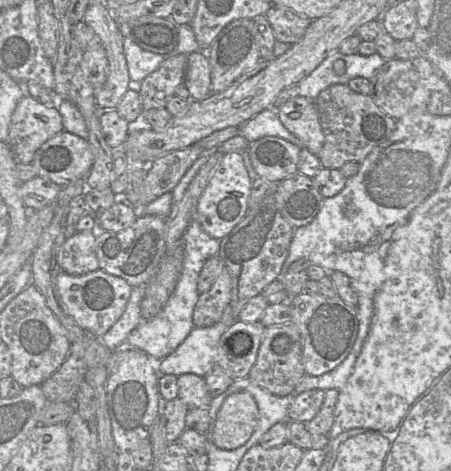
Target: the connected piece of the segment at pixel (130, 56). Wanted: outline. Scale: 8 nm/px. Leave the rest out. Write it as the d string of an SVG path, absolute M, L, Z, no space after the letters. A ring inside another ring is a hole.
M124 38L124 52L133 85L141 85L168 58L142 49L129 38Z

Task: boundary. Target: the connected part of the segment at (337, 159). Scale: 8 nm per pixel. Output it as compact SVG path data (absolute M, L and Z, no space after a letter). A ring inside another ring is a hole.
M348 84L329 86L315 102L324 133L324 144L318 156L324 168L340 169L347 162L362 162L396 129L397 121L383 112L372 96L356 93Z

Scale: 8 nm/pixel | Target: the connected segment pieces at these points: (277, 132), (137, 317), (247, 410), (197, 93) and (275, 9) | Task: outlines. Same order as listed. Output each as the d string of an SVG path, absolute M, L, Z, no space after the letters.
M273 108L263 110L243 124L239 135L242 135L250 144L262 137L277 136L300 148L304 147L301 140L283 125Z
M133 287L126 308L121 317L100 337L102 343L111 351L129 347L126 345L129 334L141 323L141 301L144 287Z
M236 392L224 400L210 431L205 435L218 448L233 450L249 440L258 419L258 407L251 394Z
M206 51L188 55L188 68L184 84L195 101L205 100L213 94L210 64L206 57Z
M274 4L265 16L273 29L276 41L288 44L298 42L312 21L288 7Z

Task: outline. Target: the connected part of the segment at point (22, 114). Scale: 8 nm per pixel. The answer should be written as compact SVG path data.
M29 95L17 104L10 122L7 143L17 162L29 164L35 152L50 138L64 131L62 116L55 107L47 107Z

